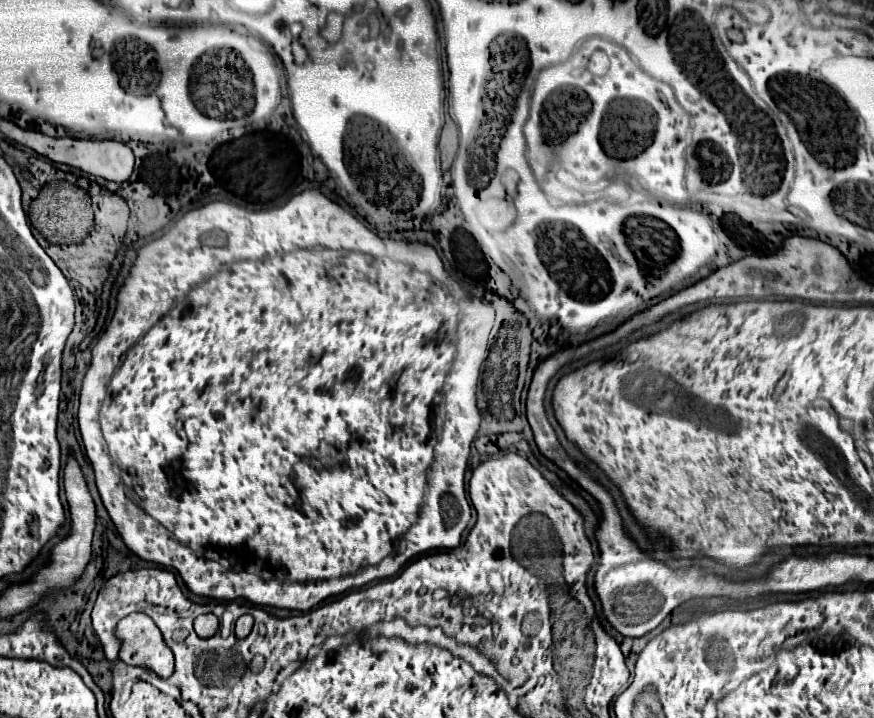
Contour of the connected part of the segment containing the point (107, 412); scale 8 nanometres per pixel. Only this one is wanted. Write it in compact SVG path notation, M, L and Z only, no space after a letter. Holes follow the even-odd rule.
M304 190L304 192L300 192L300 194L298 194L298 196L294 196L294 198L290 198L290 200L288 200L288 202L286 202L286 204L284 204L284 206L278 206L278 208L272 208L272 210L262 210L262 208L260 208L260 210L258 210L258 208L256 208L256 209L255 209L255 211L254 211L254 210L250 210L250 208L242 208L242 206L238 206L238 204L230 204L230 202L224 202L224 200L214 200L214 202L210 202L210 204L204 204L204 206L200 206L200 208L194 208L194 210L190 210L190 212L186 212L186 214L184 214L184 216L182 216L182 218L180 218L180 220L178 220L178 222L176 222L176 224L174 224L174 226L172 226L172 228L170 228L170 230L168 230L168 232L166 232L166 234L162 234L162 236L160 236L160 238L154 238L154 240L150 240L150 242L148 242L148 244L144 244L144 246L142 246L142 248L138 248L138 252L136 252L136 260L134 260L134 264L132 264L132 268L130 268L130 274L128 274L128 278L126 278L126 280L124 280L124 284L122 284L122 288L120 288L120 290L118 290L118 296L116 296L116 310L114 310L114 316L112 316L112 320L110 320L110 324L108 324L108 328L106 328L106 330L104 330L104 332L102 332L102 334L100 334L100 336L98 336L98 342L96 342L96 346L94 346L94 348L92 348L92 362L90 362L90 366L88 366L88 370L86 370L86 376L84 376L84 380L82 380L82 390L80 390L80 408L78 408L78 424L80 424L80 434L82 434L82 442L84 442L84 448L86 448L86 456L88 456L88 460L90 460L90 464L92 464L92 468L94 468L94 476L96 476L96 486L98 486L98 492L100 492L100 496L102 496L102 502L104 502L104 506L106 506L106 510L108 510L108 516L110 516L110 520L112 520L112 522L114 522L114 526L116 526L116 530L118 530L118 534L120 534L120 538L122 538L122 540L124 540L124 544L126 544L126 548L128 548L128 550L130 550L130 552L132 552L132 554L136 554L136 556L138 556L138 558L140 558L140 560L146 560L146 562L154 562L154 564L160 564L160 566L166 566L166 568L174 568L174 570L176 570L176 572L178 572L178 574L180 574L180 576L182 576L182 580L184 580L184 584L186 584L186 588L188 588L188 590L190 590L190 592L192 592L192 594L198 594L198 596L206 596L206 598L216 598L216 600L221 600L221 601L233 601L233 600L237 600L237 599L243 599L243 600L246 600L246 601L247 601L247 602L248 602L248 603L250 603L250 604L253 604L253 605L256 605L256 606L274 606L274 608L288 608L288 610L310 610L310 608L314 608L314 606L318 606L318 604L320 604L320 602L322 602L322 600L326 600L326 598L330 598L330 596L338 596L338 594L342 594L342 592L346 592L346 590L354 590L354 588L362 588L362 586L366 586L366 584L370 584L370 582L374 582L374 580L384 580L384 578L392 578L392 576L394 576L394 574L396 574L396 572L398 572L398 570L400 570L400 568L402 568L402 566L404 566L404 564L406 564L406 562L408 562L408 560L412 560L412 558L414 558L414 556L418 556L418 554L424 554L424 552L428 552L428 550L440 550L440 548L456 548L456 546L458 546L458 544L460 544L460 534L462 534L462 532L464 532L464 528L466 528L466 526L468 526L468 522L470 522L470 504L468 504L468 502L466 502L466 492L464 492L464 472L466 472L466 464L468 464L468 456L470 456L470 446L472 446L472 440L474 440L474 436L476 436L476 432L478 432L478 428L480 428L480 420L482 420L482 416L480 416L480 412L478 412L478 408L476 408L476 386L478 386L478 381L479 381L479 377L480 377L480 373L481 373L481 368L482 368L482 362L484 362L484 360L486 360L486 356L488 356L488 336L490 336L490 330L492 330L492 324L494 324L494 308L492 308L492 306L490 306L490 303L488 303L488 302L486 302L486 301L483 301L483 300L481 300L481 299L478 299L478 298L476 298L476 297L475 297L475 296L472 296L472 295L470 295L470 294L469 294L469 293L467 293L467 292L465 292L465 291L464 291L464 290L463 290L463 289L462 289L462 288L461 288L461 286L460 286L460 285L459 285L459 283L458 283L458 282L457 282L457 281L456 281L456 280L455 280L455 279L453 279L453 278L452 278L452 277L451 277L451 276L450 276L450 275L449 275L449 274L448 274L448 272L446 272L446 268L444 268L444 264L442 264L442 260L440 260L440 256L438 256L438 252L436 252L436 248L434 248L434 246L430 246L430 244L426 244L426 242L406 242L406 240L394 240L394 238L380 238L380 236L378 236L378 234L374 234L374 232L372 232L372 230L370 230L370 228L366 228L366 226L364 226L364 224L362 224L362 222L360 222L360 220L358 220L358 218L356 218L356 216L352 216L352 214L350 214L350 212L348 212L348 210L344 210L344 208L342 208L342 206L338 206L338 204L336 204L336 202L332 202L332 200L330 200L330 198L326 198L326 196L324 196L324 194L322 194L322 192L318 192L318 190ZM314 246L324 246L324 248L332 248L332 250L296 250L296 248L314 248ZM442 394L444 394L444 404L446 404L446 412L448 412L448 420L446 420L446 422L444 422L444 430L442 430L442 426L443 426L443 425L436 425L436 422L434 422L434 414L433 414L433 406L434 406L434 402L435 402L435 399L436 399L436 398L437 398L437 396L438 396L438 395L442 395ZM112 462L114 462L114 464L116 464L116 466L118 466L118 474L120 474L120 476L118 476L118 474L116 474L116 472L114 472L114 468L112 468L112 466L114 466L114 464L112 464ZM126 488L130 488L130 490L132 490L132 498L134 498L134 500L136 500L136 502L138 502L138 504L140 504L140 506L142 506L142 510L140 510L140 506L138 506L138 504L136 504L136 502L134 502L134 500L132 500L132 498L130 498L130 496L128 496L128 492L126 492ZM404 532L406 532L406 550L404 550L404 552L400 552L400 554L398 554L398 556L388 556L388 554L390 554L390 552L392 552L392 550L394 550L394 544L396 544L396 540L398 540L398 538L400 538L400 536L402 536L402 534L404 534ZM324 578L332 578L332 580L328 580L328 582L320 582L320 584L288 584L288 582L318 582L318 580L324 580Z

